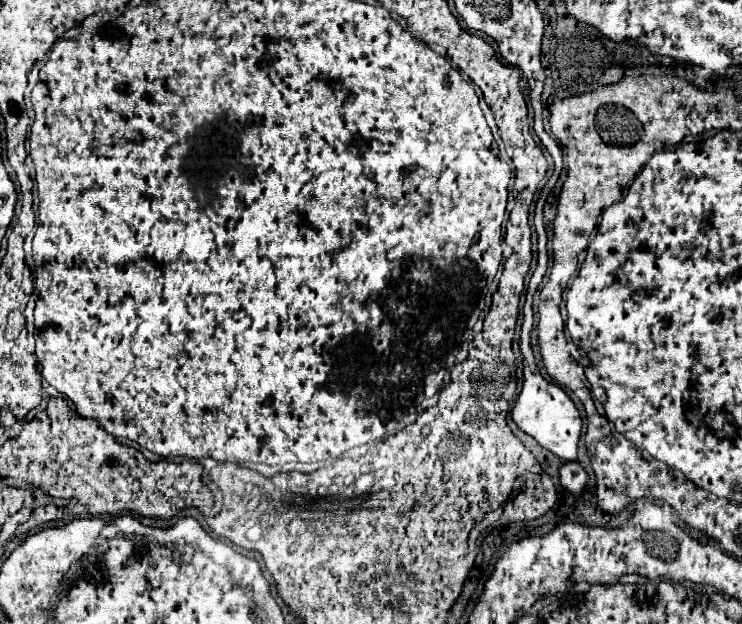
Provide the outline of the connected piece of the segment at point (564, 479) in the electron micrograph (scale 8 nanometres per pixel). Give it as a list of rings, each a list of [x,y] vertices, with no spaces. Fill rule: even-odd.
[[[564,463],[560,467],[560,483],[566,491],[570,491],[574,495],[580,495],[586,489],[588,475],[578,463]]]

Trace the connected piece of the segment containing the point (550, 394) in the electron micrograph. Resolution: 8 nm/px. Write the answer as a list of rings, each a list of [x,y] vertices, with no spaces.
[[[546,233],[538,235],[538,256],[537,265],[534,274],[531,277],[527,289],[525,304],[523,306],[523,324],[520,336],[520,349],[524,353],[524,385],[522,391],[516,399],[516,405],[512,409],[512,419],[514,423],[528,435],[532,435],[544,449],[548,449],[550,453],[554,453],[558,459],[562,461],[578,461],[576,453],[578,453],[578,439],[580,439],[580,429],[582,429],[582,419],[580,413],[576,409],[576,405],[572,403],[572,399],[566,395],[566,391],[556,385],[556,383],[548,383],[548,379],[538,371],[536,363],[534,363],[534,353],[532,353],[532,343],[530,343],[530,333],[532,333],[534,313],[532,310],[533,296],[538,291],[538,287],[546,273],[546,265],[548,265],[548,251],[546,251]]]

